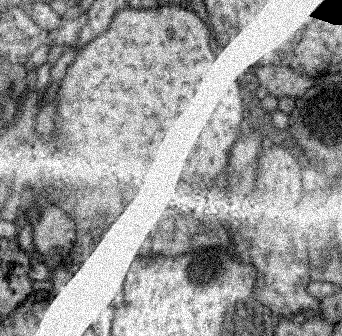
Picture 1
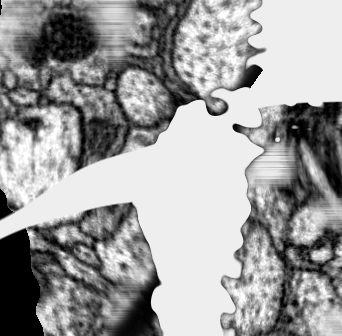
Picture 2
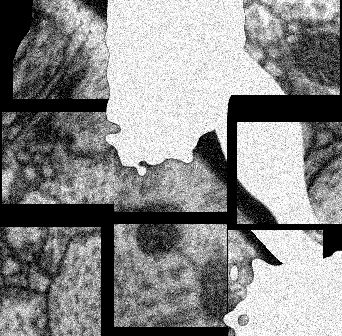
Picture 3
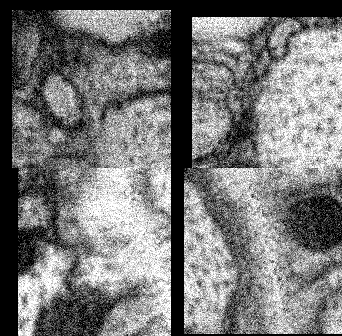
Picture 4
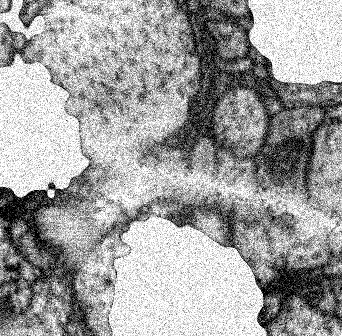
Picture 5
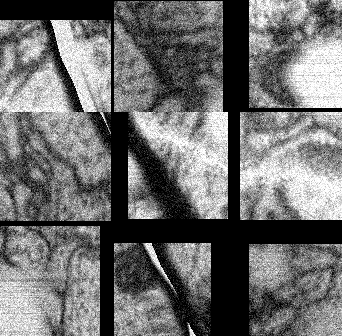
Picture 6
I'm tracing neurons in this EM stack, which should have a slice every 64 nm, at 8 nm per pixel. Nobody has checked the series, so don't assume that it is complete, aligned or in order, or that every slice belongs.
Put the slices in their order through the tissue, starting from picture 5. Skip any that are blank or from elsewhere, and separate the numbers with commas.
5, 2, 4, 3, 1, 6

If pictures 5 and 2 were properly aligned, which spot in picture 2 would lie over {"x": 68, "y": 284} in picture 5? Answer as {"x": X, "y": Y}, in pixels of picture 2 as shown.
{"x": 295, "y": 274}

